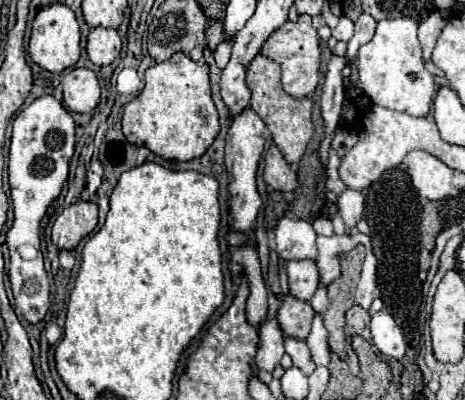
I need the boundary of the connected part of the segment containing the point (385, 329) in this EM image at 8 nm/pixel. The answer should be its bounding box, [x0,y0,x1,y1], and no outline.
[370,313,406,359]

